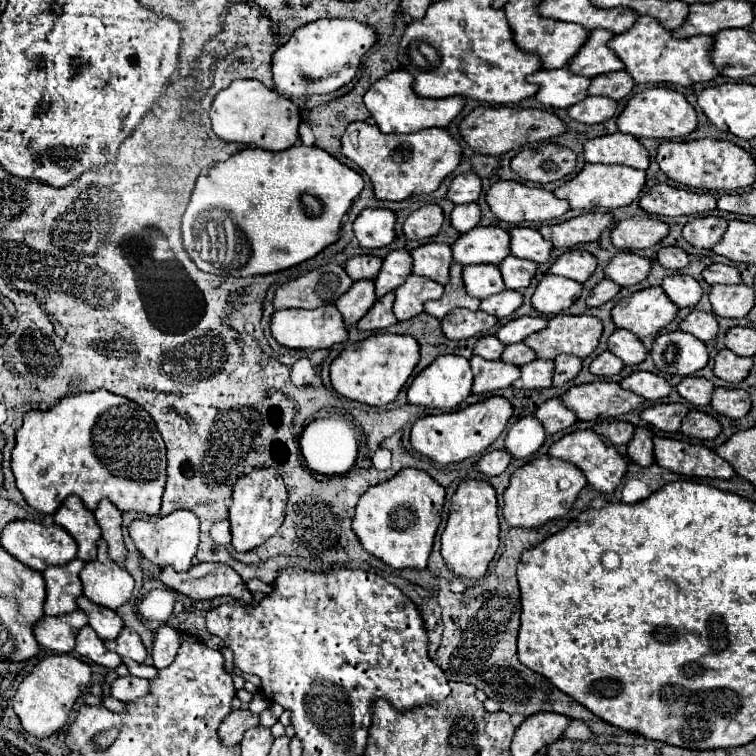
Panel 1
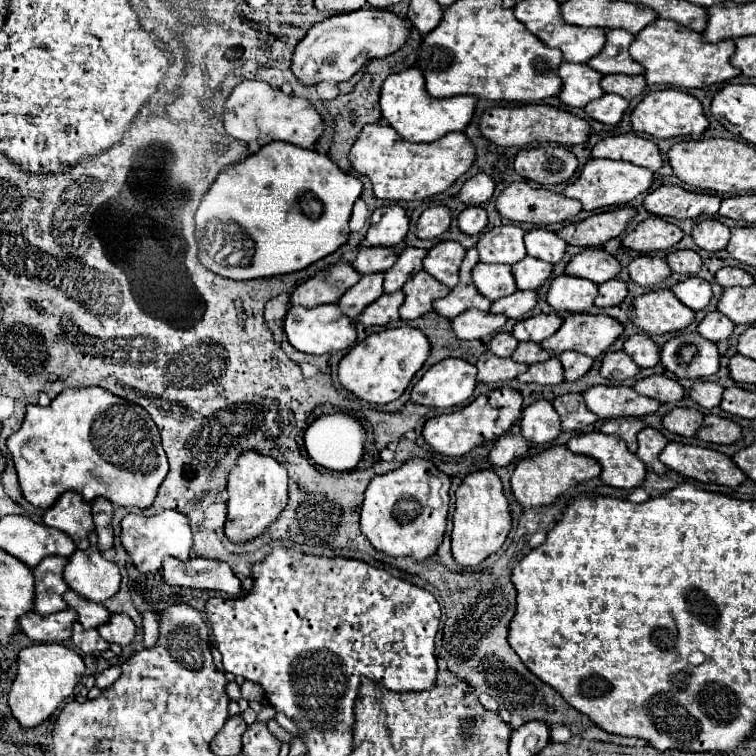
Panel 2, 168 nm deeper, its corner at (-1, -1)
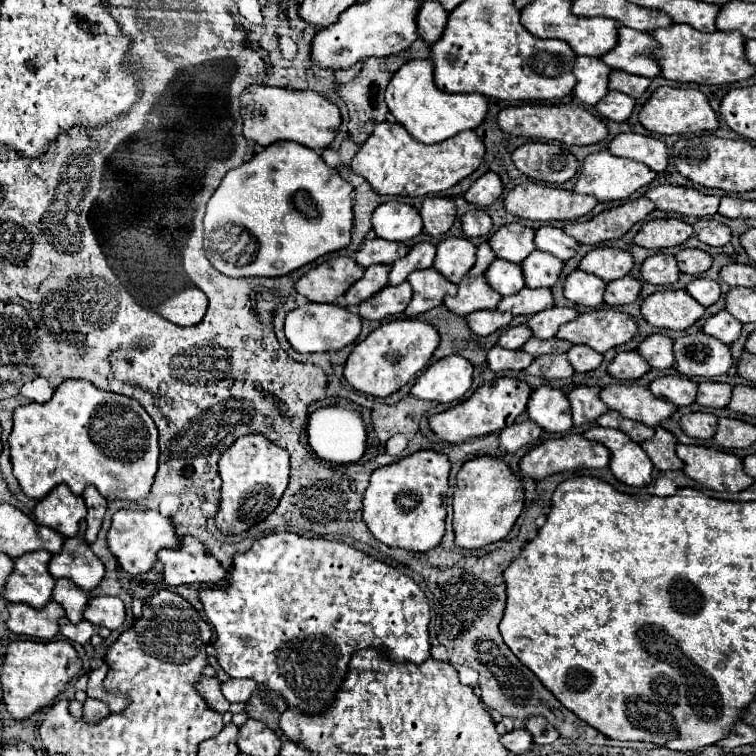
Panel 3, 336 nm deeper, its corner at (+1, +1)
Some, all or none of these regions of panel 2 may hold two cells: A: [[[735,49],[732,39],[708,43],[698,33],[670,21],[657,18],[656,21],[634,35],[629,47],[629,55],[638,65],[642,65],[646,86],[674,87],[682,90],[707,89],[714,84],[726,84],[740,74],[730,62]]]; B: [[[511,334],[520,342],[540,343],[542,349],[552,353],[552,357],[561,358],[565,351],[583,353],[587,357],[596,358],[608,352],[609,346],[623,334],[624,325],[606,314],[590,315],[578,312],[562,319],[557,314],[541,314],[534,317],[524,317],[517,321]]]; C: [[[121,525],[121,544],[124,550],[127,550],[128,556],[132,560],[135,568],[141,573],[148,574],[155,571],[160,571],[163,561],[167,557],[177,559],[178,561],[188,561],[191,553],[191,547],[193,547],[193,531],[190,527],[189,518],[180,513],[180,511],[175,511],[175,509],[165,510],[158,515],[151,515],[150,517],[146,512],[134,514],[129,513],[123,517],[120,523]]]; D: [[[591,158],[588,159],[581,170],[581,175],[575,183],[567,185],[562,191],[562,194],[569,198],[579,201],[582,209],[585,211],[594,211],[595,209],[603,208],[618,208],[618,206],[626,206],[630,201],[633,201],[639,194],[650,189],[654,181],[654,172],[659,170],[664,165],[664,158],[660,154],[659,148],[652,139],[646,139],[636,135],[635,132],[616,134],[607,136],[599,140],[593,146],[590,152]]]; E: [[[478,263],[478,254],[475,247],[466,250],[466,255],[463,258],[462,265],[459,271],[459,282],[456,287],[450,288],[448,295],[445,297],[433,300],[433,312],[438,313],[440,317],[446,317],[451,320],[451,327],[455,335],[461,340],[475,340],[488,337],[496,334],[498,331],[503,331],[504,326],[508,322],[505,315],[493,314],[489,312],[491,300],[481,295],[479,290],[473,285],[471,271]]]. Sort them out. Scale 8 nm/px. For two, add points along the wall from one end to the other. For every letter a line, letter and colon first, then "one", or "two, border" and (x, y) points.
A: one
B: two, border (564, 319), (558, 329), (541, 343)
C: one
D: two, border (591, 157), (626, 160), (638, 166), (649, 168), (653, 172)
E: two, border (488, 312), (477, 309), (463, 310), (452, 320)

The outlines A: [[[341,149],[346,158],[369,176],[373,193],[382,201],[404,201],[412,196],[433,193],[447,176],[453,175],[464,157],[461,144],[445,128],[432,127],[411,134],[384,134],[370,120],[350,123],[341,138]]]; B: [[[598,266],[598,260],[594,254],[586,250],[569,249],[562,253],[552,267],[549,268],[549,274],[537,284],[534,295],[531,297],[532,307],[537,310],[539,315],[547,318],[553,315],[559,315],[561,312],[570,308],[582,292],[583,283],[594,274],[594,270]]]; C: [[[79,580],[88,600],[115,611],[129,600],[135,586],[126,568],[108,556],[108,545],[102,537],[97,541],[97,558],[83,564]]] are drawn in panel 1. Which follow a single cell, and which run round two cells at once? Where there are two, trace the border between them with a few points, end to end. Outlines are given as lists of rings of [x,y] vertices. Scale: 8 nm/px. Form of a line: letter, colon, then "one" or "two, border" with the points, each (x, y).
A: one
B: two, border (549, 274), (564, 275), (582, 283)
C: one

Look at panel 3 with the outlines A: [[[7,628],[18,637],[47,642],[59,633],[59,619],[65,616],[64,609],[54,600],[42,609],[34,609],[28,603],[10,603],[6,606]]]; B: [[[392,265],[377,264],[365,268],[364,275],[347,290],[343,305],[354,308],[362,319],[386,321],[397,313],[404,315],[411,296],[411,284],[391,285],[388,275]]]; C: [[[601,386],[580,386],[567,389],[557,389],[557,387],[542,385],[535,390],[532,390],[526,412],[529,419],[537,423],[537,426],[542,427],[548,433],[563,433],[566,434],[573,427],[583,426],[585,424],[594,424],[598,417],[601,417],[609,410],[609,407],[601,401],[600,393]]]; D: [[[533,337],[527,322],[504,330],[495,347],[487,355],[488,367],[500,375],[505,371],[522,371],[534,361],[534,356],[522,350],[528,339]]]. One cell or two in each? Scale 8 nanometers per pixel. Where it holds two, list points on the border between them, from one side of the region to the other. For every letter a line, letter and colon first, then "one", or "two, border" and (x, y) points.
A: one
B: two, border (388, 284), (370, 296), (353, 307)
C: two, border (567, 391), (571, 418), (574, 424)
D: two, border (496, 344), (504, 348), (521, 349)

